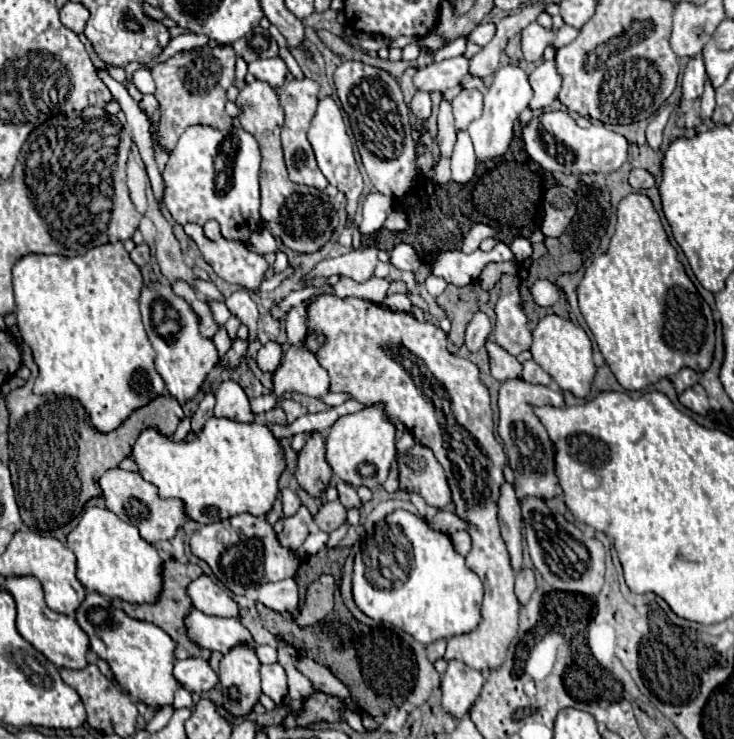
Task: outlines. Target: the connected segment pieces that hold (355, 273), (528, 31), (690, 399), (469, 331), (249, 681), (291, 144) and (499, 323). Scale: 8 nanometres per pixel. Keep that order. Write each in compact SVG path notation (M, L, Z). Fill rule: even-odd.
M364 247L364 249L356 249L340 257L320 261L316 265L316 273L324 279L332 275L344 275L358 283L364 283L372 277L376 263L378 263L378 249Z
M532 21L524 27L522 35L522 53L526 61L537 61L543 57L548 45L556 47L556 29L546 29L538 21Z
M696 383L694 387L688 387L686 391L680 393L680 403L688 409L692 409L698 415L706 415L710 405L708 405L708 395L704 391L704 387L700 383Z
M478 311L466 327L466 345L468 345L468 349L478 351L486 343L486 337L490 335L490 331L492 331L492 323L490 323L488 315Z
M240 643L228 651L220 661L220 691L224 695L224 707L232 715L250 713L260 695L260 661L252 647Z
M292 79L280 95L280 105L284 107L284 113L286 113L286 121L282 125L282 147L284 147L284 159L286 159L290 179L294 183L302 183L302 185L310 185L320 191L326 191L328 181L322 175L322 171L318 169L316 159L314 159L314 151L306 139L306 131L310 127L310 121L316 113L316 105L318 105L318 83L312 79L302 79L302 81Z
M503 274L500 288L500 297L496 303L494 337L502 349L506 349L510 355L518 355L530 349L532 343L528 317L524 313L524 305L520 297L519 280L516 276Z

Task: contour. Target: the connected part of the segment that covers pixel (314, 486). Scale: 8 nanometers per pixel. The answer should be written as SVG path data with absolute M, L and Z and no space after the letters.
M312 431L306 439L306 445L298 453L296 463L296 479L302 489L306 489L310 495L318 495L324 491L324 487L332 481L332 467L328 467L328 461L324 459L324 435L320 431Z

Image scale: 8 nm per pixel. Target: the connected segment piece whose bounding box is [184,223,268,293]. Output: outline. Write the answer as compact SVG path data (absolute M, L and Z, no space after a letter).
M194 223L184 225L184 231L194 239L206 263L218 277L254 293L260 289L268 271L268 263L262 255L248 251L248 247L240 241L228 241L224 237L220 241L210 241L204 237L202 227Z

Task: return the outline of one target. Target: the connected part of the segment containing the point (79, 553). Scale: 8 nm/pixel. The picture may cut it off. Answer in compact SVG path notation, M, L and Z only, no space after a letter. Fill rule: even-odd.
M88 507L84 511L80 523L76 525L76 529L72 529L68 533L66 547L76 555L76 577L84 585L86 591L96 591L110 599L118 597L128 603L154 603L158 599L160 585L162 585L162 577L160 577L162 559L160 559L158 551L140 537L140 533L134 525L118 519L112 511L108 511L104 507Z

